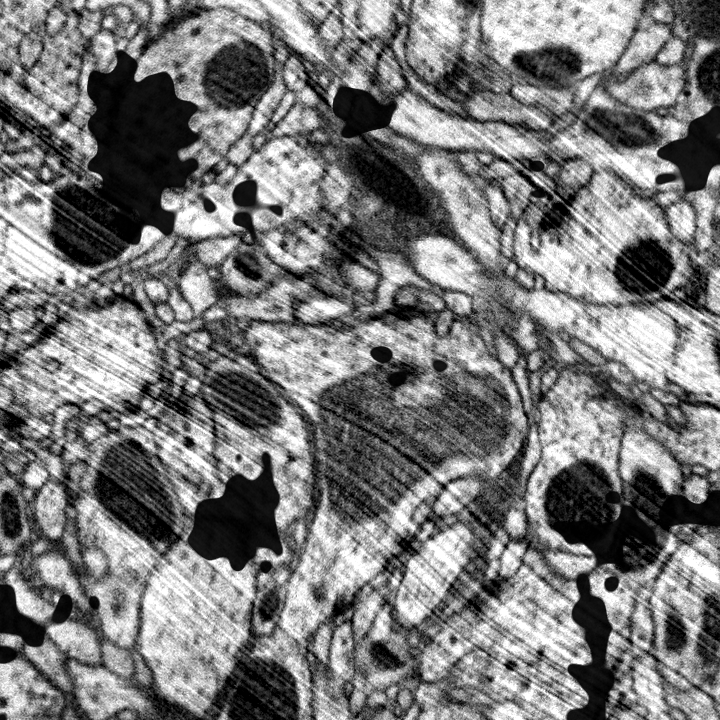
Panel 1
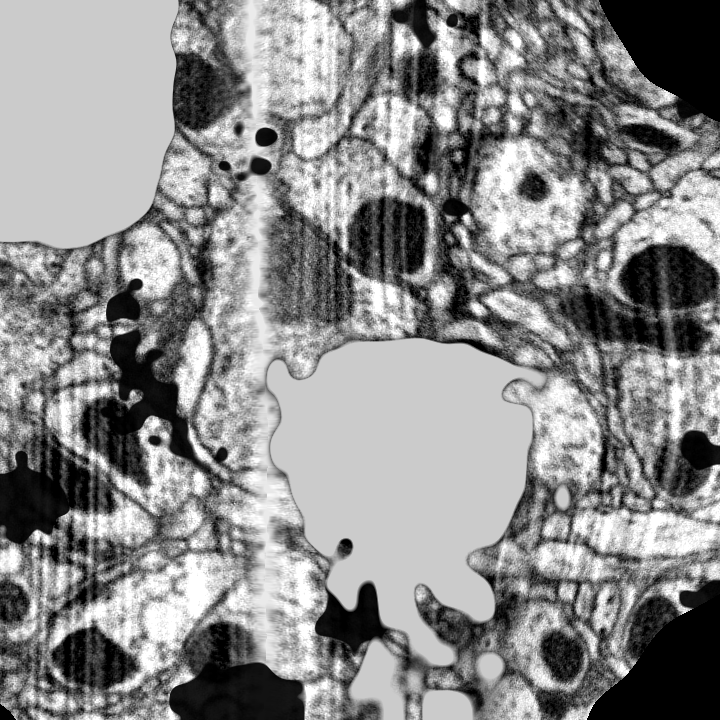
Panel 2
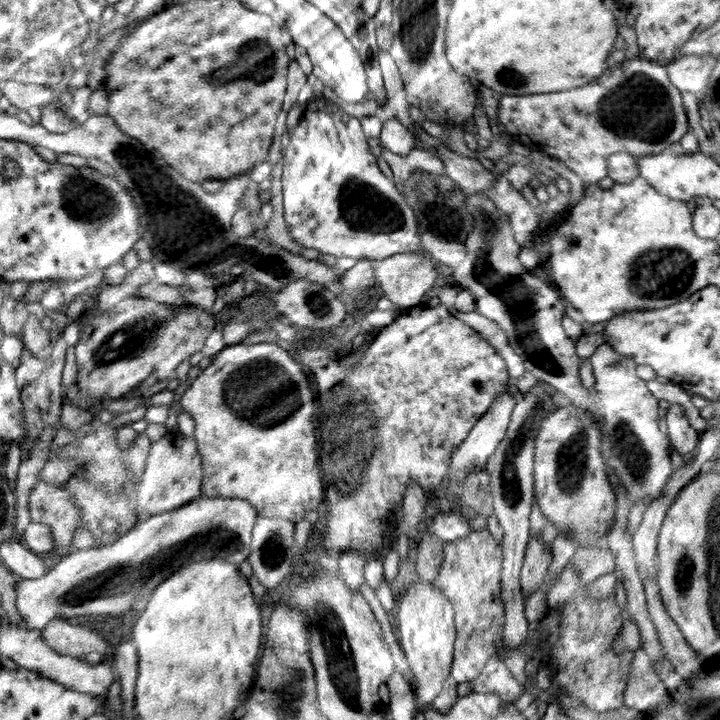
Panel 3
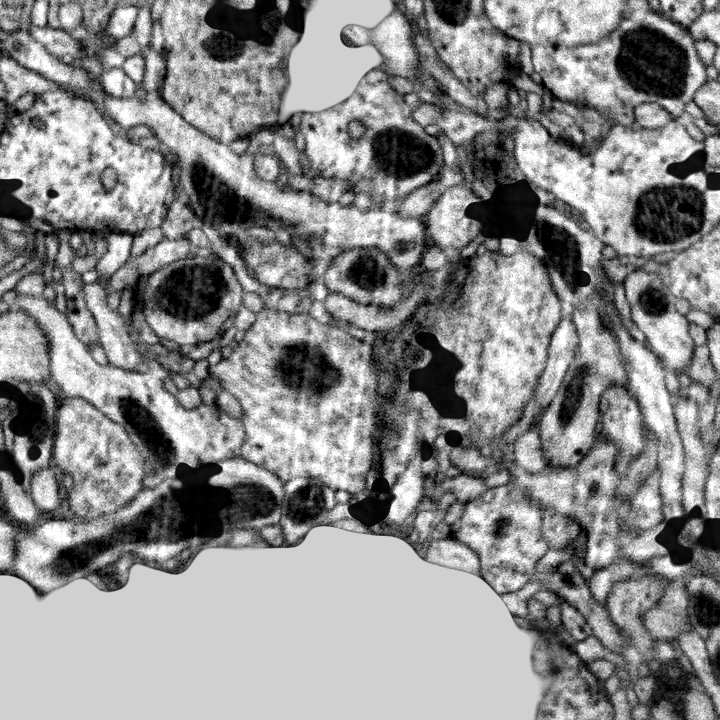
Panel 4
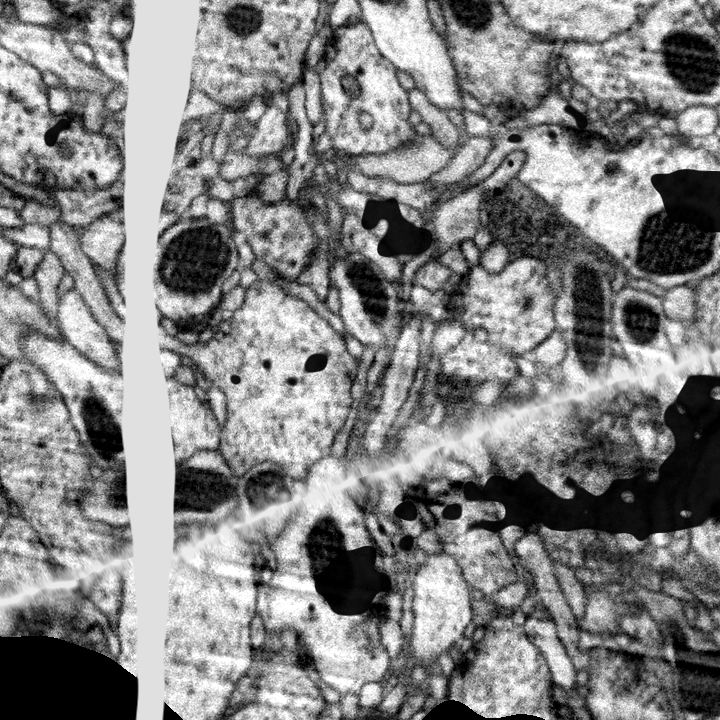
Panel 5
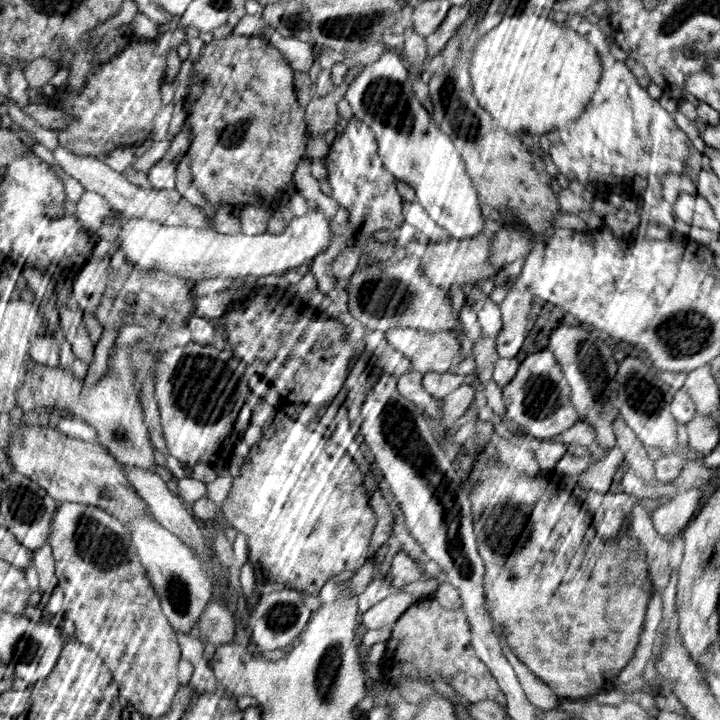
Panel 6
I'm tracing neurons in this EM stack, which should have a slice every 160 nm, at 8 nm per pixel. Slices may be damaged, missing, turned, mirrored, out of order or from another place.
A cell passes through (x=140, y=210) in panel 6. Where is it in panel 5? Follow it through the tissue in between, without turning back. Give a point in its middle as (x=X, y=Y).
(x=45, y=47)

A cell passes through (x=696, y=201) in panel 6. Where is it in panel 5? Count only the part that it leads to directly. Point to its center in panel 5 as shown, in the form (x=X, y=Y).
(x=698, y=121)

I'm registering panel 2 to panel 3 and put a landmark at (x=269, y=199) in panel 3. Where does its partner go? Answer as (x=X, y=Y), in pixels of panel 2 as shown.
(x=580, y=392)

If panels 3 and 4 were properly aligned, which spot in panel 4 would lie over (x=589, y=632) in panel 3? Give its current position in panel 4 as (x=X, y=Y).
(x=634, y=576)

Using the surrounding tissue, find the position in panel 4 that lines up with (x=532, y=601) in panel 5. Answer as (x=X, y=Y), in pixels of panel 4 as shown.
(x=552, y=596)

